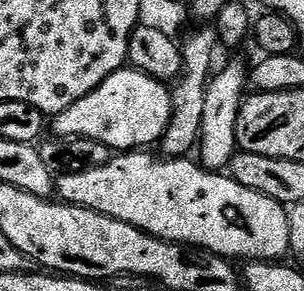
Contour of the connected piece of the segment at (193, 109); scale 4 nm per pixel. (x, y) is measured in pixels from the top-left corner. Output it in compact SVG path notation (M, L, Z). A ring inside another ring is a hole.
M200 28L189 36L180 46L180 55L184 63L180 77L171 87L172 115L166 132L160 137L158 146L165 155L184 156L197 149L202 128L202 107L206 104L206 88L214 73L212 53L218 50L216 31L212 28Z

